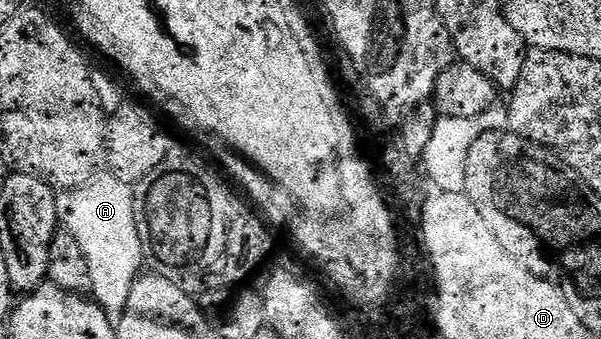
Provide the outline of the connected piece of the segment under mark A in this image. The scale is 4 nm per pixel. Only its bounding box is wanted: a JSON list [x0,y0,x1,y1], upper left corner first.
[57,172,146,316]

